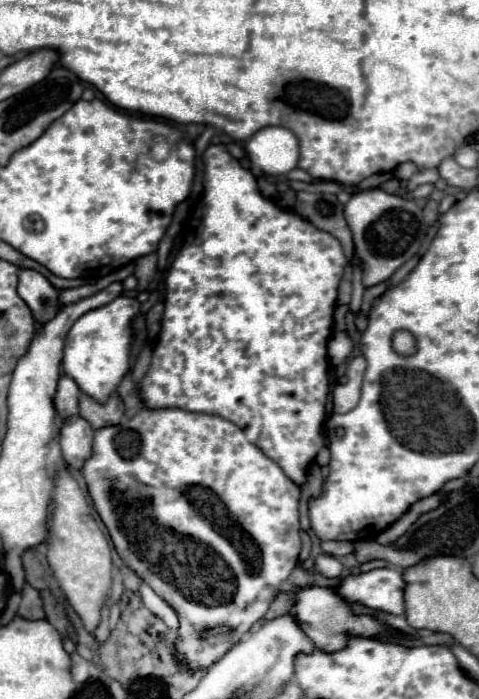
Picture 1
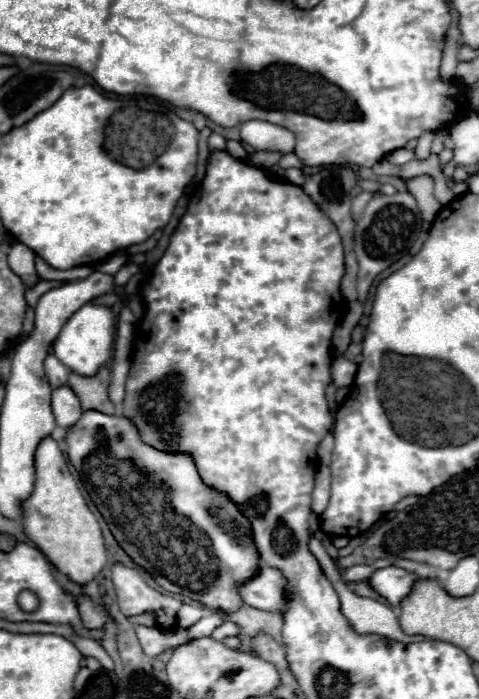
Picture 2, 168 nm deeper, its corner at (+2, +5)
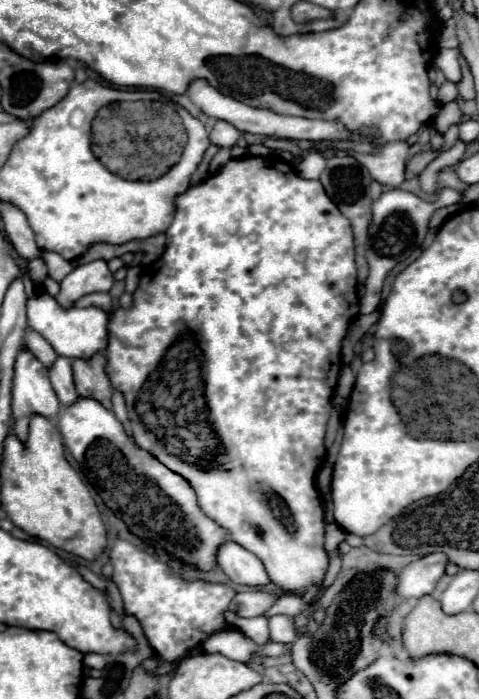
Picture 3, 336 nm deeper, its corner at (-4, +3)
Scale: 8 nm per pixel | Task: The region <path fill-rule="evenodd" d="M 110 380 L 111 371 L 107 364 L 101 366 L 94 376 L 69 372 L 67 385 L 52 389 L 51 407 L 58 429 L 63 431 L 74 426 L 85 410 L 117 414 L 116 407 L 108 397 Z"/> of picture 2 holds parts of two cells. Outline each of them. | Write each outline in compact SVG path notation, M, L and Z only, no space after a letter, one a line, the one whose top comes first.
M105 364L94 373L94 376L81 376L77 372L69 372L67 385L80 399L83 411L98 410L104 414L115 415L117 414L116 407L108 397L110 380L111 371Z
M69 385L52 389L51 407L57 427L62 431L74 426L82 416L83 409L80 399L74 395L74 391Z

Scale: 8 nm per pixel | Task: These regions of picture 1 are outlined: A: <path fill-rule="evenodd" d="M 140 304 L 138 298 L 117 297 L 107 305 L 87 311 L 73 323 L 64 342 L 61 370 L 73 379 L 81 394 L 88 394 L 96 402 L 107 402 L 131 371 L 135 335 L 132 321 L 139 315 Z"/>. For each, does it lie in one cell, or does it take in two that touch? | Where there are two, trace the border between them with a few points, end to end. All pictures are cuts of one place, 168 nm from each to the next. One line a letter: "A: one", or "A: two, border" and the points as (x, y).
A: one

